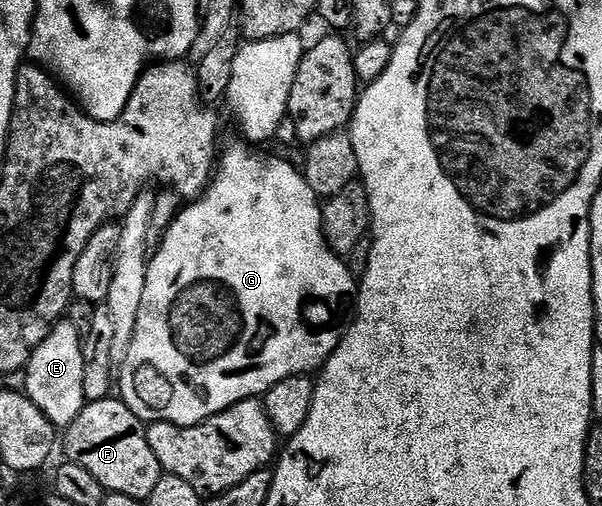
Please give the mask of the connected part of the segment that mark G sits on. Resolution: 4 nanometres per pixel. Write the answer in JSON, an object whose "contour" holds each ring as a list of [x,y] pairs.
{"contour":[[[239,141],[233,147],[223,148],[218,166],[208,190],[199,199],[189,202],[170,225],[162,245],[149,258],[146,273],[146,289],[142,292],[142,309],[138,309],[138,325],[134,329],[134,341],[130,341],[130,353],[126,353],[126,365],[118,369],[118,395],[139,419],[149,423],[173,423],[189,427],[212,415],[222,413],[230,405],[243,399],[263,397],[271,387],[286,377],[312,375],[320,368],[342,341],[348,324],[354,318],[358,283],[352,280],[352,271],[345,260],[335,255],[324,239],[321,200],[310,189],[299,166],[287,163],[276,155],[259,155],[247,142]]]}

